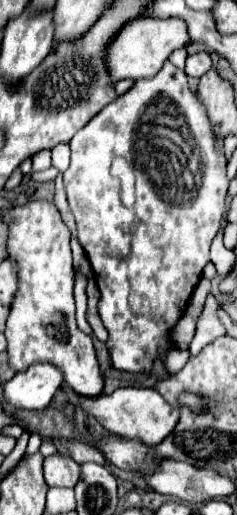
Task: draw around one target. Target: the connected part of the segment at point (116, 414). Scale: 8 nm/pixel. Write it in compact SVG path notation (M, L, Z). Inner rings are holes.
M61 386L61 392L65 394L67 402L85 410L89 416L95 416L97 422L107 428L113 434L119 436L135 436L137 440L147 440L147 444L155 446L159 444L177 424L179 420L179 410L173 408L165 398L153 390L153 388L135 388L135 386L125 386L117 388L113 394L99 394L99 396L79 396L73 388Z

